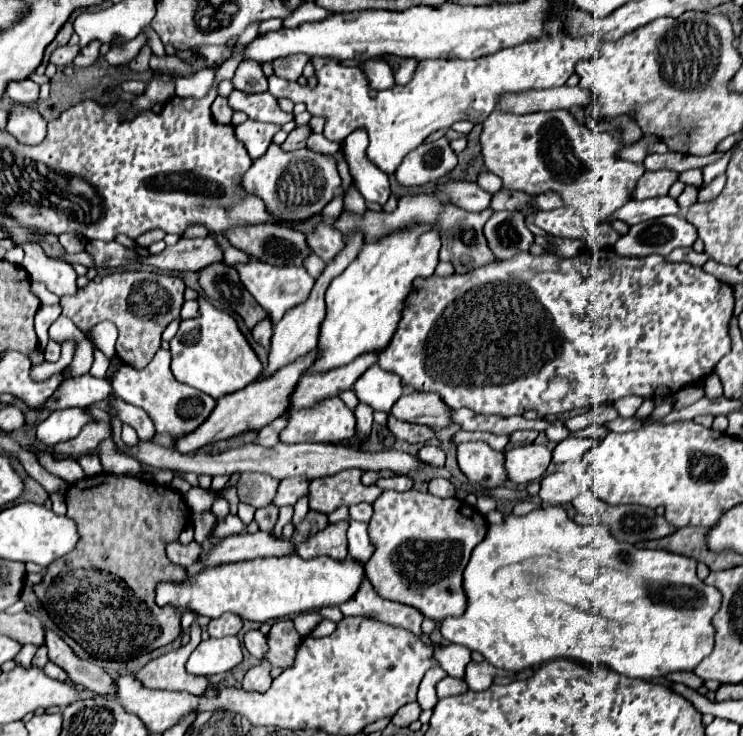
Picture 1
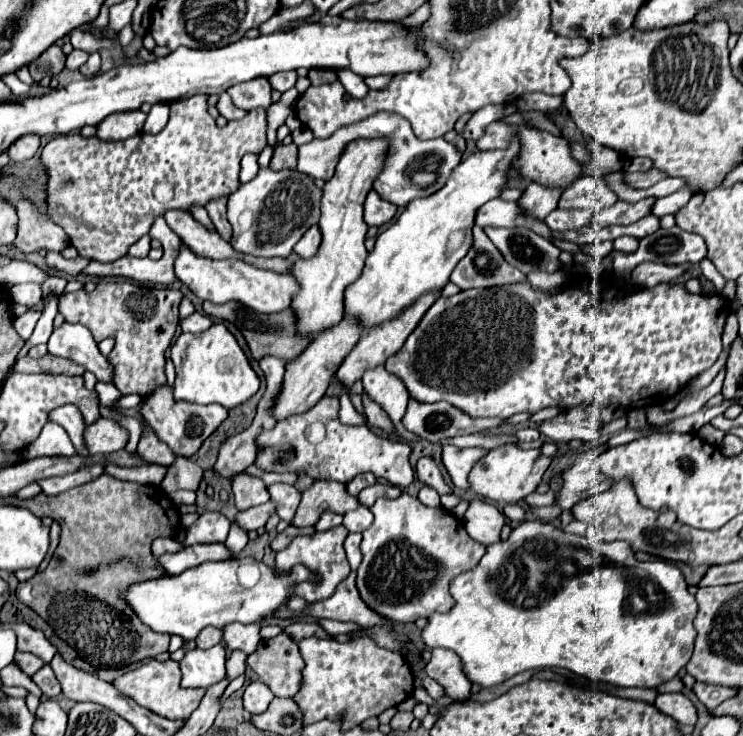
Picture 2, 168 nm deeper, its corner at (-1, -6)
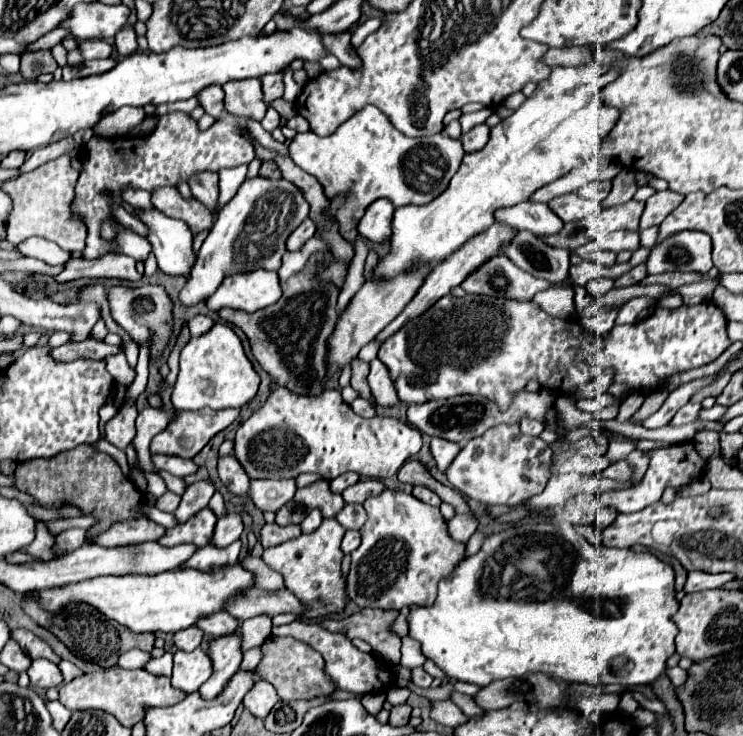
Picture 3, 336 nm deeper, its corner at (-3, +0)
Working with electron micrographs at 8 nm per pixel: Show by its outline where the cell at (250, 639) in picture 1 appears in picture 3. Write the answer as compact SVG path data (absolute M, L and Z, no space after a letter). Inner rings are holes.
M223 611L223 613L215 613L215 615L207 617L207 619L201 619L197 623L197 627L203 629L207 635L225 637L227 633L235 633L241 627L241 623L235 621L235 617L231 617L227 611Z

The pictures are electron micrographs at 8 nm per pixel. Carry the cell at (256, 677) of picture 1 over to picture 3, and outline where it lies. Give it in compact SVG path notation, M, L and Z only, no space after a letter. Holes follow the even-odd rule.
M257 681L257 683L251 687L251 691L245 695L243 705L245 705L245 709L249 709L255 717L265 719L277 701L279 701L279 697L277 697L273 685L267 683L267 681Z

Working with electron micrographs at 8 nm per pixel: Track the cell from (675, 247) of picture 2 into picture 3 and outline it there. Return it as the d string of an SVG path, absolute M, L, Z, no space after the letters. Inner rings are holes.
M679 231L673 237L649 247L649 275L665 271L707 273L711 267L711 237L707 237L703 231Z

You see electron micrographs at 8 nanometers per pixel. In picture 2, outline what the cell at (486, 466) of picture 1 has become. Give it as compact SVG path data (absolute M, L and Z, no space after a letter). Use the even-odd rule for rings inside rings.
M443 445L441 461L455 487L469 489L465 475L469 475L469 467L473 467L473 459L479 459L481 455L485 455L485 449L457 449L455 445Z

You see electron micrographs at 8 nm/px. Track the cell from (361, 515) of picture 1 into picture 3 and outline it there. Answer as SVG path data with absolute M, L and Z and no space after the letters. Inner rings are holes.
M345 505L345 507L337 513L337 521L339 521L345 529L361 529L363 523L367 521L367 511L363 509L363 505Z

